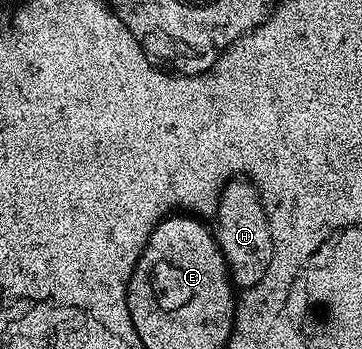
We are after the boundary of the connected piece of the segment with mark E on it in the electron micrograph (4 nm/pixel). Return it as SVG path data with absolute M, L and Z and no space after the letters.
M194 214L165 216L156 230L152 230L126 291L131 329L136 326L166 326L166 302L222 302L222 294L228 294L228 285L232 283L230 269L218 246L215 233L211 229L210 232Z

